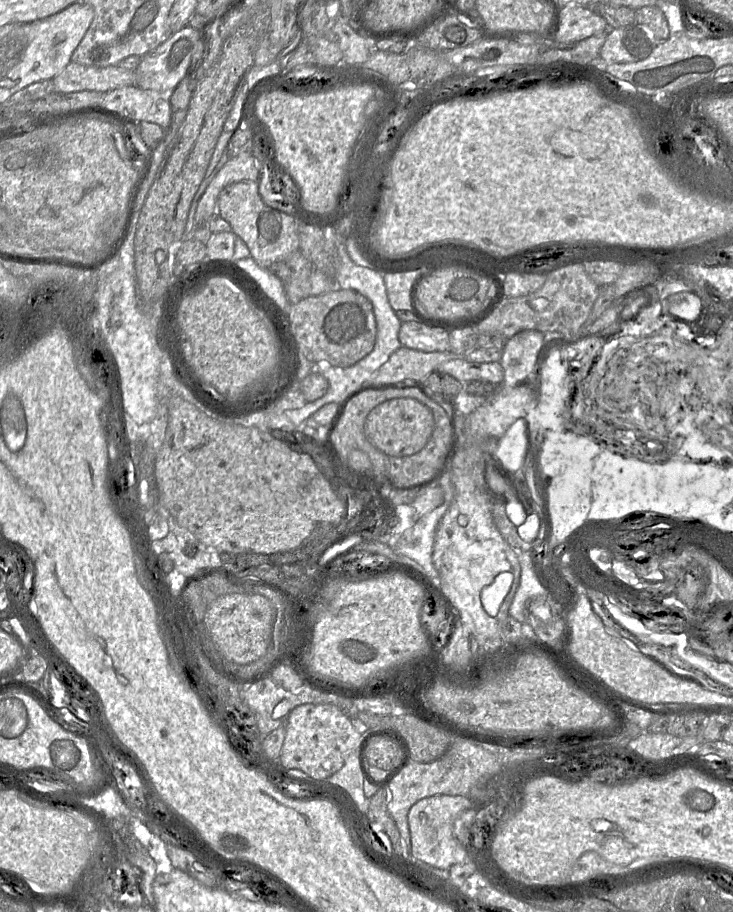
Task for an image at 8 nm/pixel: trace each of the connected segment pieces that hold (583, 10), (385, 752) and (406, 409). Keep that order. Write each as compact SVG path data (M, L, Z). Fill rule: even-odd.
M568 3L561 7L560 23L555 41L576 43L590 36L608 31L605 19L592 6Z
M373 737L365 752L367 764L390 772L405 758L403 750L390 738Z
M394 398L377 405L368 414L364 433L382 452L395 457L413 455L423 449L435 428L431 409L414 398Z

